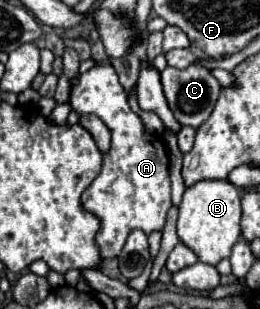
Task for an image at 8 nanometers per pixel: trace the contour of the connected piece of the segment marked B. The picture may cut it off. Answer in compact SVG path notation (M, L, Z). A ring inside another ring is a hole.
M219 179L197 181L195 185L187 187L183 193L179 205L177 235L199 257L201 263L217 265L221 259L231 255L233 243L241 237L239 221L241 221L241 203L235 185Z

